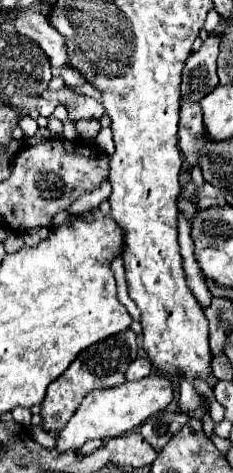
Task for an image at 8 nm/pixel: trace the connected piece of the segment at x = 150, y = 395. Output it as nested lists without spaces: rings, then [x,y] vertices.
[[[150,374],[144,380],[124,382],[122,386],[114,386],[108,390],[92,390],[86,394],[70,422],[64,430],[58,432],[56,438],[56,450],[78,450],[86,440],[100,438],[108,440],[114,436],[122,436],[134,428],[138,428],[146,418],[150,418],[154,412],[164,410],[174,398],[174,382],[160,374]]]

